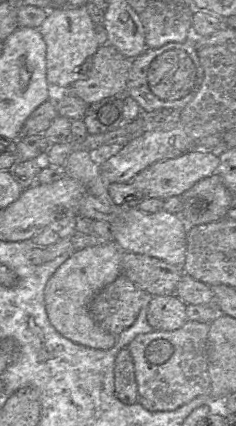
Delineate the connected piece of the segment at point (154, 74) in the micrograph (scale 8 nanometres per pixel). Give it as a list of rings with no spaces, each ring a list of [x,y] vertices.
[[[194,36],[185,42],[170,42],[156,49],[147,48],[142,54],[130,61],[126,93],[141,107],[142,112],[160,109],[183,109],[196,95],[203,80],[203,68],[195,48]]]

